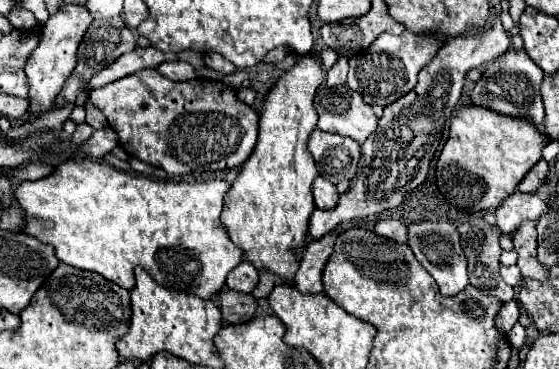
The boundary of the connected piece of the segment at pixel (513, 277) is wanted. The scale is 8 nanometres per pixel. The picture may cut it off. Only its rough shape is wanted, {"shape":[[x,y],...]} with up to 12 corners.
{"shape":[[501,265],[500,276],[516,286],[522,280],[518,266]]}

